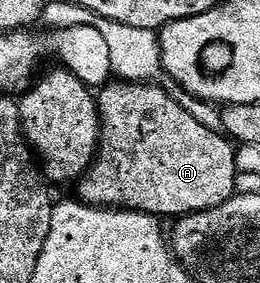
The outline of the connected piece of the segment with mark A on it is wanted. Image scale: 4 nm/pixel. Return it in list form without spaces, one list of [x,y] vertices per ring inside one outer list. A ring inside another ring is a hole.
[[[112,81],[107,85],[99,88],[98,102],[100,111],[100,122],[103,123],[100,135],[100,146],[98,158],[92,164],[88,171],[75,184],[79,202],[87,203],[90,207],[102,207],[105,209],[127,209],[129,211],[145,211],[148,215],[165,217],[183,217],[193,215],[199,211],[209,211],[218,205],[222,205],[227,199],[237,194],[236,179],[238,172],[236,170],[236,153],[237,148],[234,146],[231,138],[225,137],[221,132],[214,129],[206,129],[202,121],[194,121],[194,117],[167,90],[163,91],[163,86],[153,85],[150,83],[129,83],[127,81]]]

